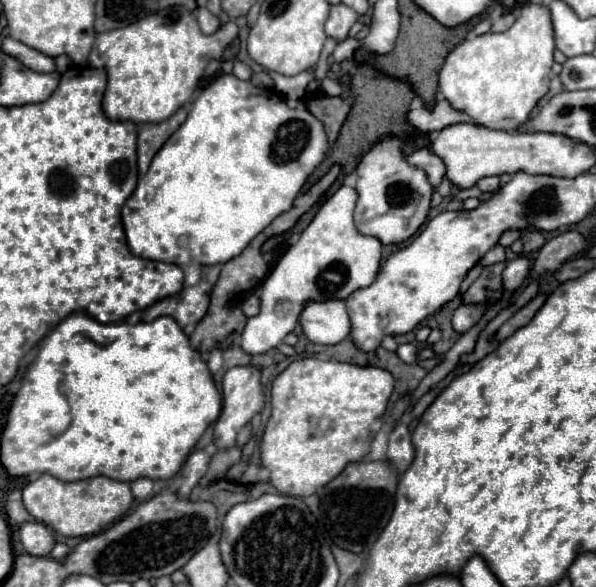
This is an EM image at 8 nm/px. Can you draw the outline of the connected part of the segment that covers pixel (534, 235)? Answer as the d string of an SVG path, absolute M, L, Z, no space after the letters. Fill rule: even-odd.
M530 231L530 233L526 233L524 237L522 237L522 241L524 241L524 253L528 255L528 253L534 253L534 251L540 251L542 247L544 247L544 243L546 243L546 239L544 239L544 235L540 233L540 231Z

